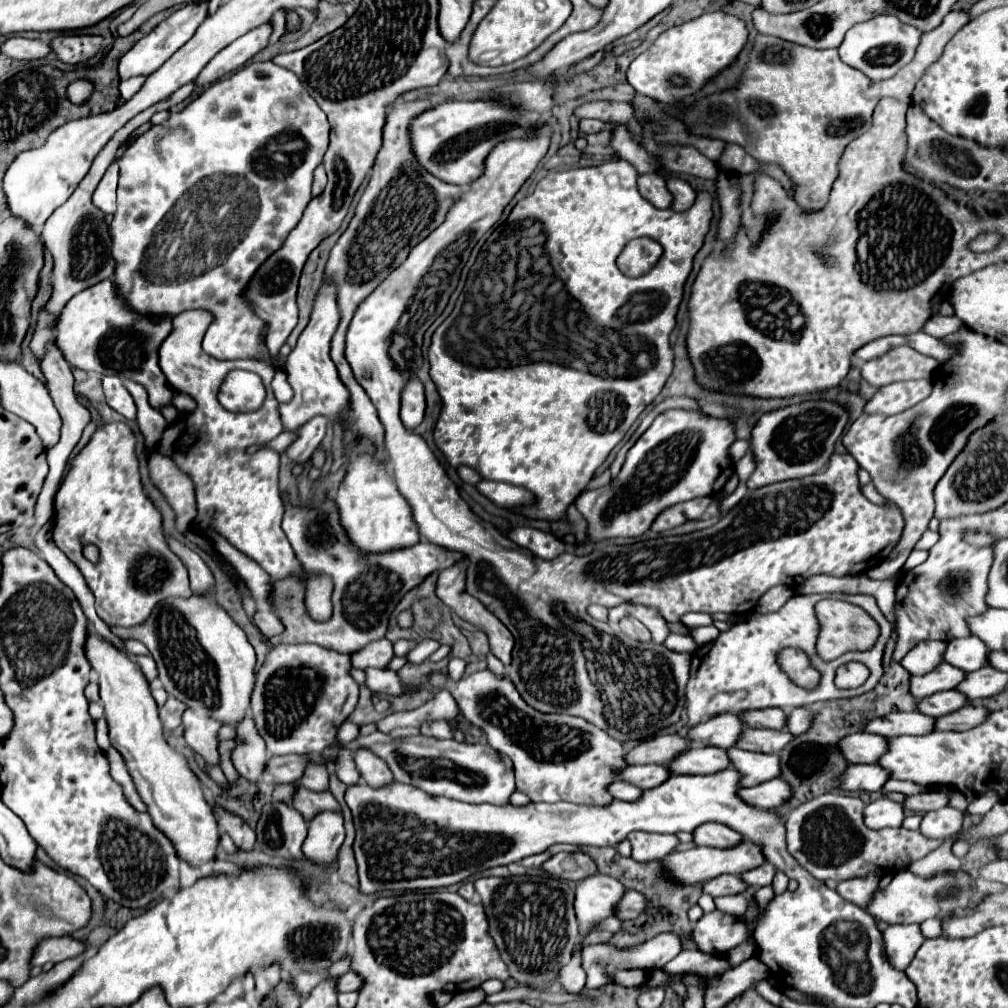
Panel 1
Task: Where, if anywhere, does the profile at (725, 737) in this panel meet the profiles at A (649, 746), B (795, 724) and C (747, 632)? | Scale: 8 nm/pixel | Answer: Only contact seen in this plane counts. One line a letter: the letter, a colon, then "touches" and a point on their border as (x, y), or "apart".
A: touches (686, 739)
B: apart
C: touches (711, 716)

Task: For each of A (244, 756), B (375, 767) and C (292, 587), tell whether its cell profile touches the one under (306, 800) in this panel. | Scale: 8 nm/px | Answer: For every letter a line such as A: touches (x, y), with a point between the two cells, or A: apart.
A: apart
B: apart
C: apart

